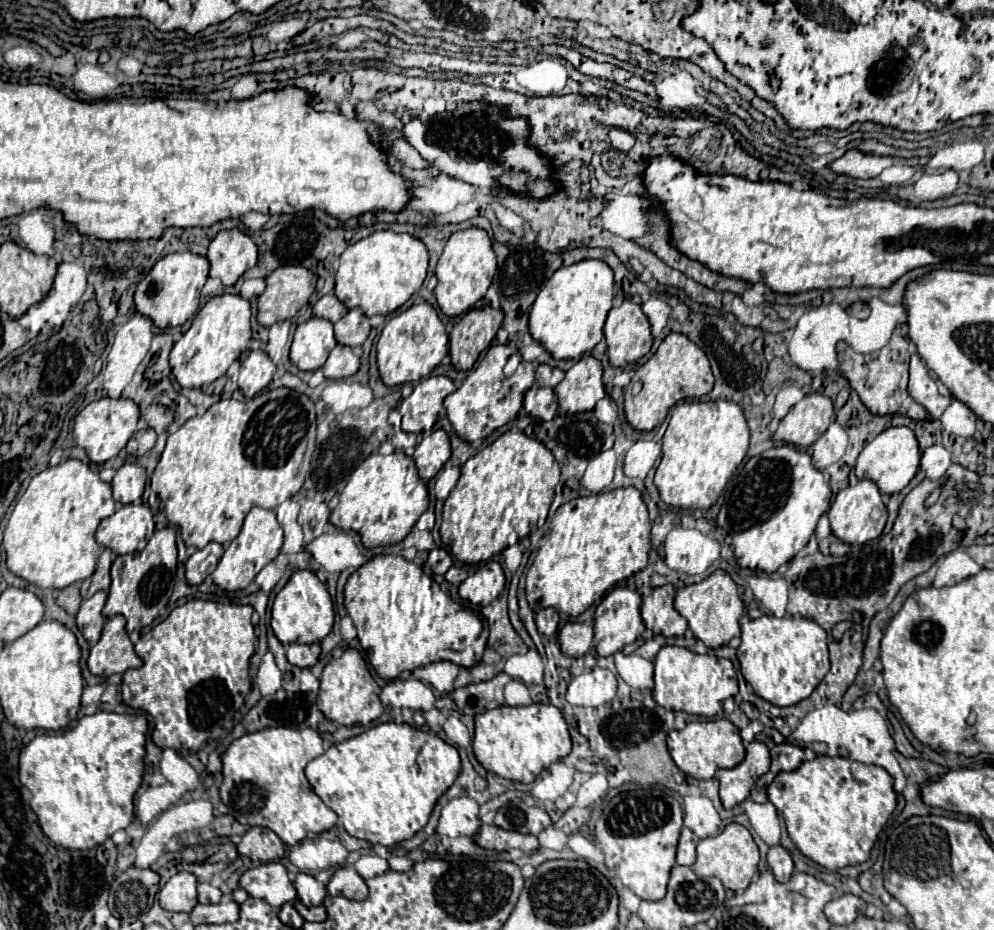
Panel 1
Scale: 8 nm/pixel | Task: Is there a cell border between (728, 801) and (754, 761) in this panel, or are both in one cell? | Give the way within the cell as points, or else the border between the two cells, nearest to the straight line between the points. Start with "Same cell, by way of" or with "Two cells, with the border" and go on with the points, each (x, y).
Same cell, by way of (728, 796), (745, 783), (742, 771)

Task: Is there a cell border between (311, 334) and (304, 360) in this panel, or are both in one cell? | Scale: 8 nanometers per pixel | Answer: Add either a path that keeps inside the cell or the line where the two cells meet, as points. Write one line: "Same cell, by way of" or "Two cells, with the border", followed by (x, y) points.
Same cell, by way of (316, 362)

